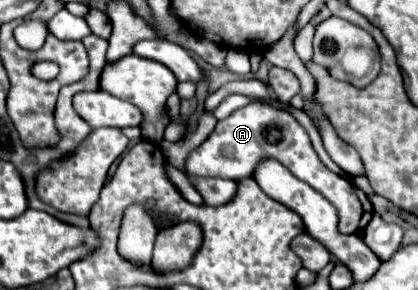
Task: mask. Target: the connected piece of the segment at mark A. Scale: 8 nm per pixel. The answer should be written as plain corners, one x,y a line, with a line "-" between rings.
251,102
235,110
229,118
219,120
209,138
189,152
185,160
185,170
191,178
243,180
253,176
259,162
265,158
281,162
295,178
311,184
311,188
323,194
337,210
341,234
359,234
373,218
373,206
369,204
365,192
355,188
347,178
331,172
325,164
321,164
317,152
311,146
309,134
289,112
277,110
265,102

